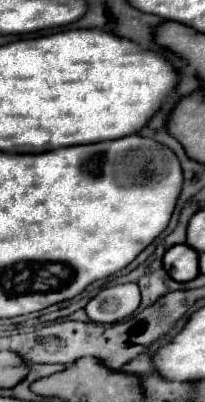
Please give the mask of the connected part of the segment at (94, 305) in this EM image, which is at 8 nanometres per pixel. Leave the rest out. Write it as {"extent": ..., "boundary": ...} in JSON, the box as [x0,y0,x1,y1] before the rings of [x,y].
{"extent":[84,283,140,323],"boundary":[[[124,283],[102,289],[84,307],[94,323],[116,323],[132,315],[140,305],[140,289],[136,283]]]}

